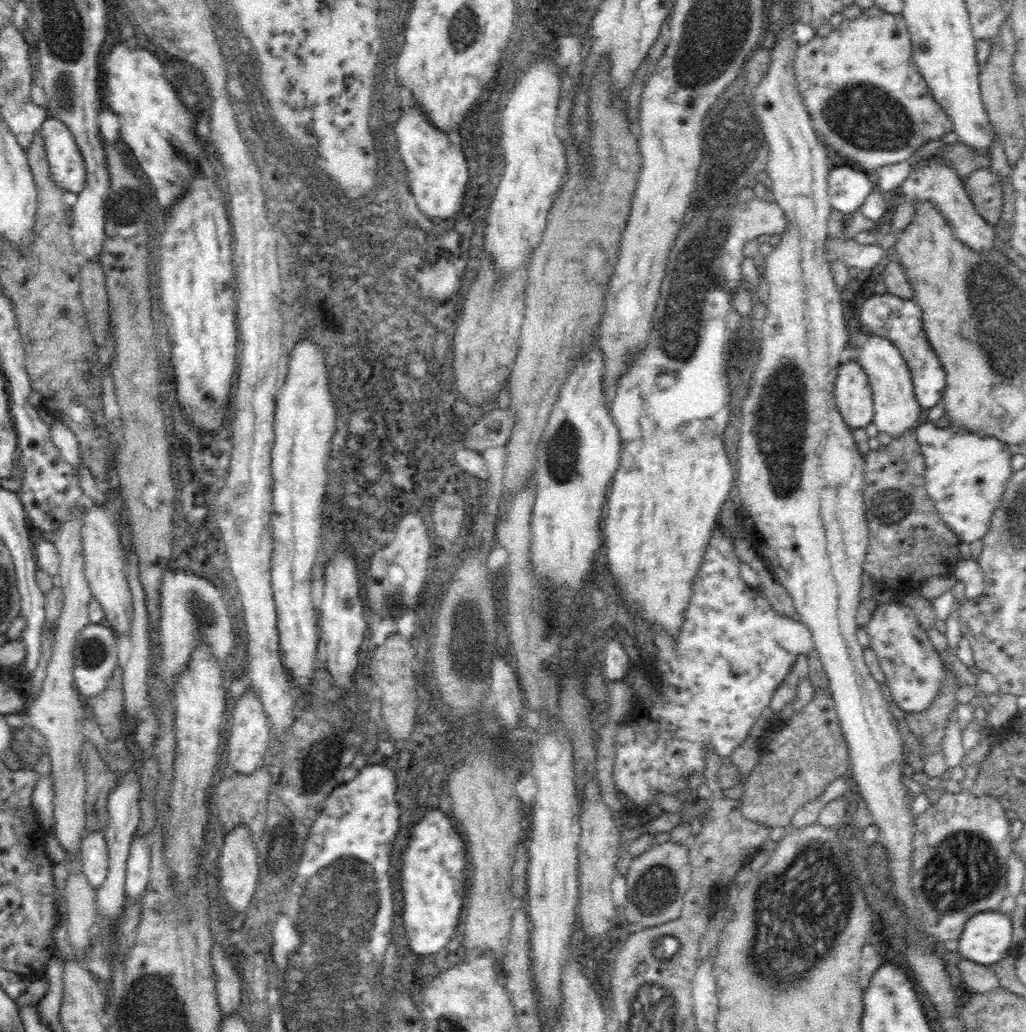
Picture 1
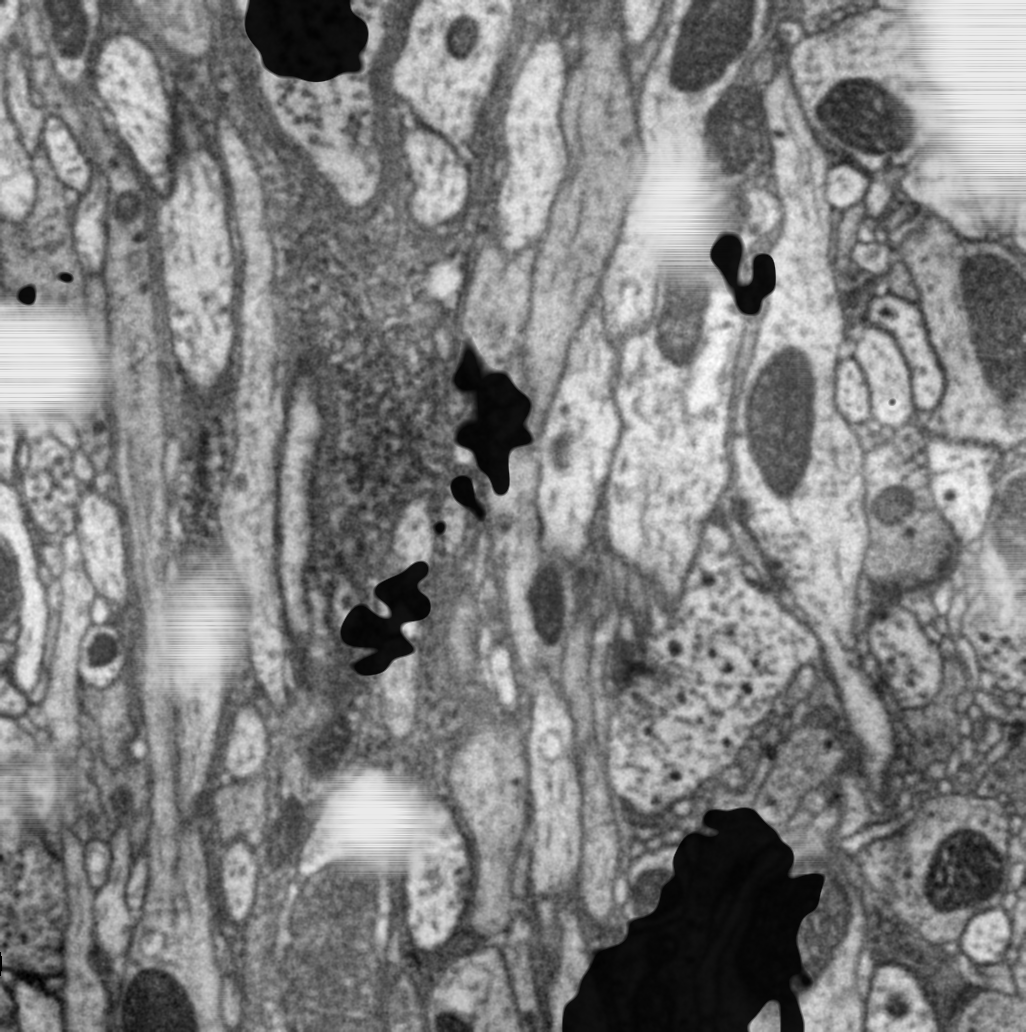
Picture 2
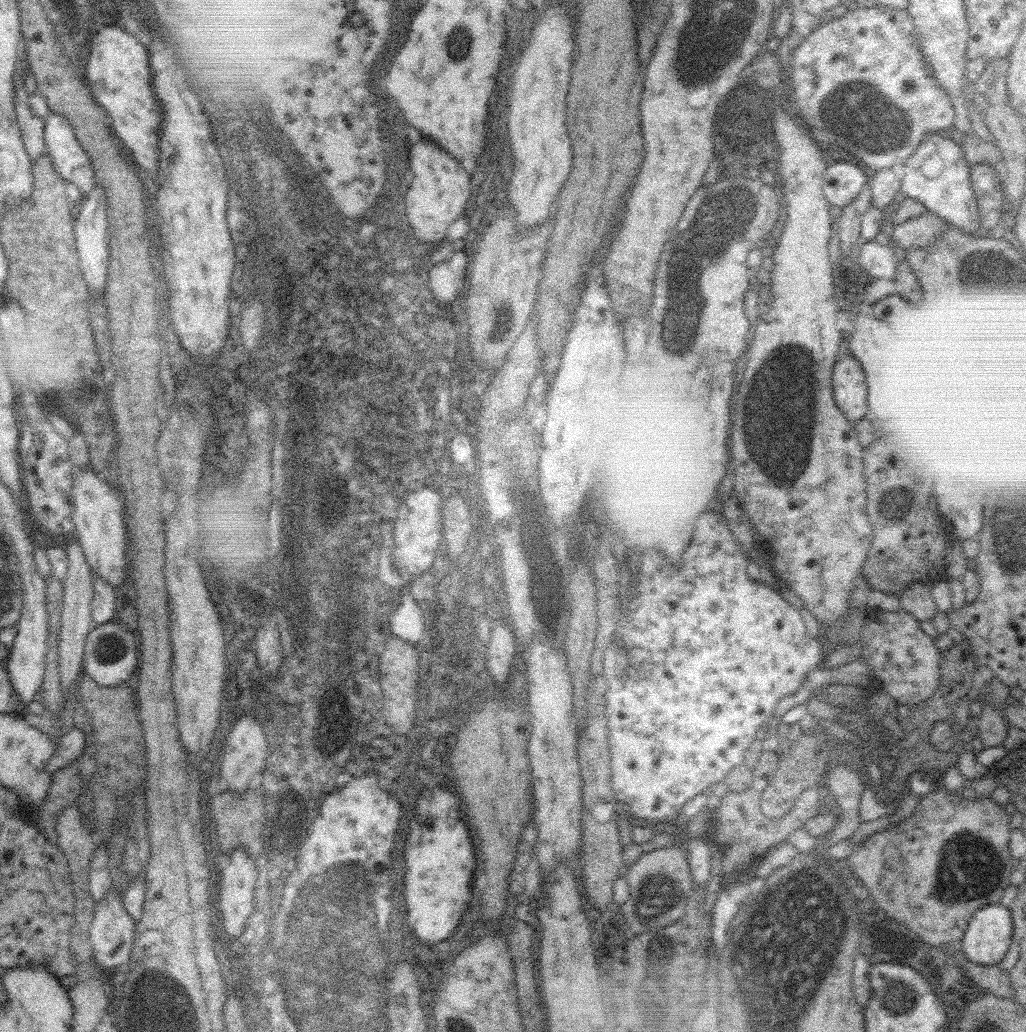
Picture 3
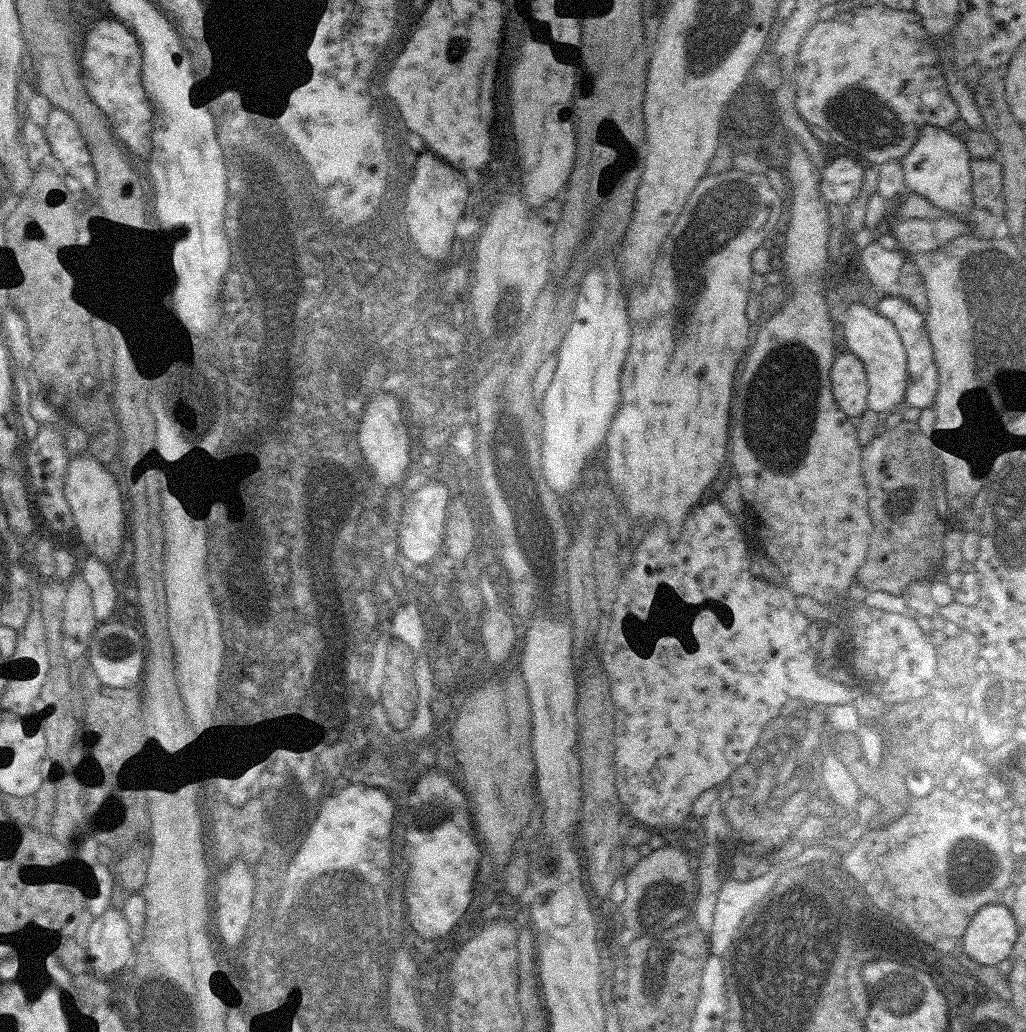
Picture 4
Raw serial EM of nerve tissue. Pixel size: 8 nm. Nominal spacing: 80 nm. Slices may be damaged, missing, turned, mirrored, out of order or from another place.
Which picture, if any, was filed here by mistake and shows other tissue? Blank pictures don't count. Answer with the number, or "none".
none

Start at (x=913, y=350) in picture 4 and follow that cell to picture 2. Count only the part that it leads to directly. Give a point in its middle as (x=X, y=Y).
(x=903, y=319)

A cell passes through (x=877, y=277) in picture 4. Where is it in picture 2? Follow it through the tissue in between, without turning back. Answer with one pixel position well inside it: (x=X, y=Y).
(x=875, y=258)

